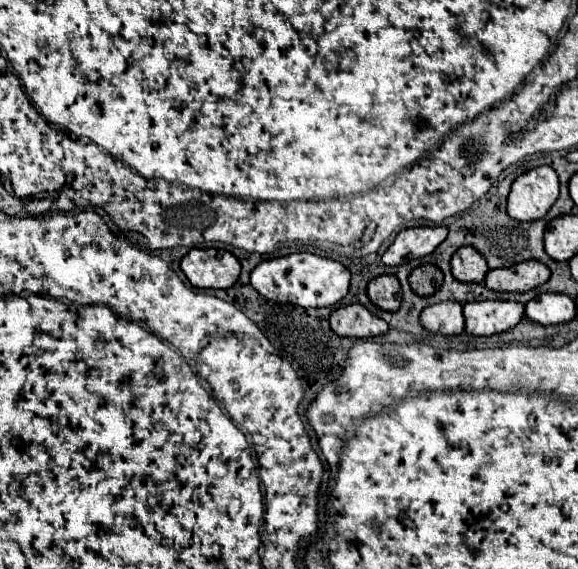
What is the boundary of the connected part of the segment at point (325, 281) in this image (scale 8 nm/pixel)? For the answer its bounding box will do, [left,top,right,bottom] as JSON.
[250,253,350,309]

